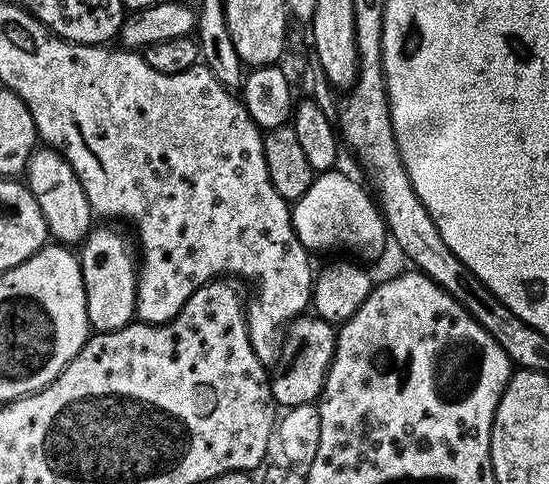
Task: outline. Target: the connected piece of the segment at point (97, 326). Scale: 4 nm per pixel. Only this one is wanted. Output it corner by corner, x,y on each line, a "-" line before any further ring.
96,225
78,247
78,258
88,298
88,322
93,332
117,331
133,322
136,313
138,271
130,271
124,249
118,241
121,232
110,233
110,225

